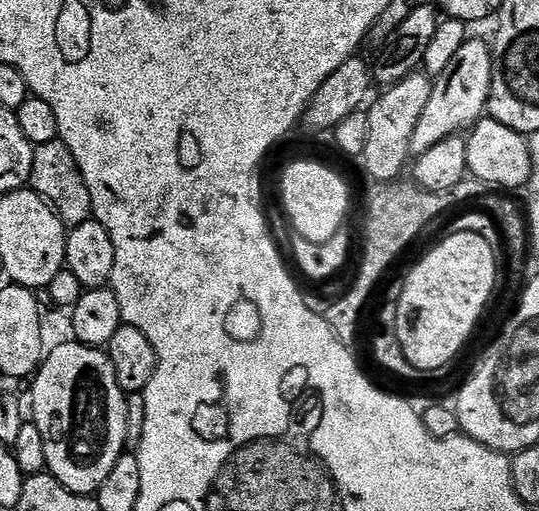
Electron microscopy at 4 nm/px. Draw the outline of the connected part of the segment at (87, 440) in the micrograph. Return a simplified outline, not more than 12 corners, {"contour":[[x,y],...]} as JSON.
{"contour":[[50,347],[29,414],[47,470],[94,495],[125,453],[102,349]]}

